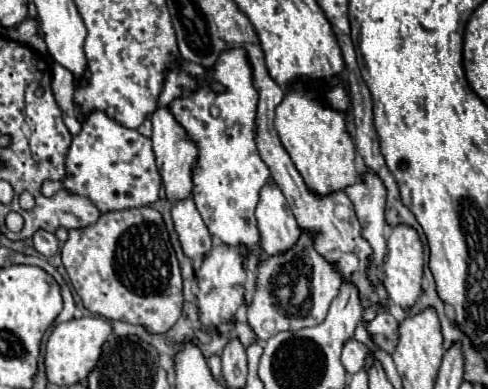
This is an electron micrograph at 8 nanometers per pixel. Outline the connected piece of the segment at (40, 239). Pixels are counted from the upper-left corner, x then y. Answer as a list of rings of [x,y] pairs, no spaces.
[[[37,230],[37,234],[33,236],[33,244],[37,248],[37,252],[41,252],[43,256],[55,256],[59,252],[59,242],[55,238],[55,234],[45,232],[45,230]]]

